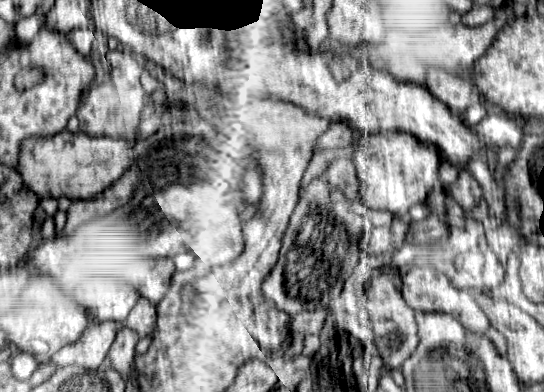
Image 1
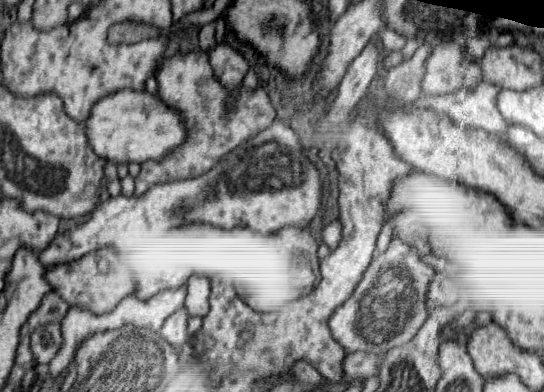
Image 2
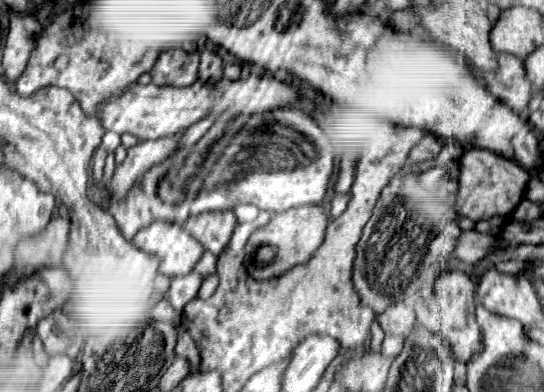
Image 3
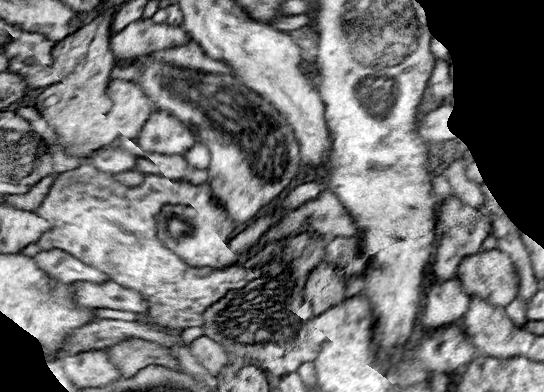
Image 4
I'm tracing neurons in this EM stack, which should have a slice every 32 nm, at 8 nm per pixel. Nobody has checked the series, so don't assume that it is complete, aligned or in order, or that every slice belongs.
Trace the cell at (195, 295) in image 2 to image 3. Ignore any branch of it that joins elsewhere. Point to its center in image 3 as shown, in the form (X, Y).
(207, 267)

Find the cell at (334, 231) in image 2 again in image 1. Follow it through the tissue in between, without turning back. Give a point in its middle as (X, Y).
(252, 185)

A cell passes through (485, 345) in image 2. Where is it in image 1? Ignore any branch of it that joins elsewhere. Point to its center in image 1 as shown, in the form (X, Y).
(425, 290)

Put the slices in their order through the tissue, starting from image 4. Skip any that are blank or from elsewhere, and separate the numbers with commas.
4, 3, 1, 2

